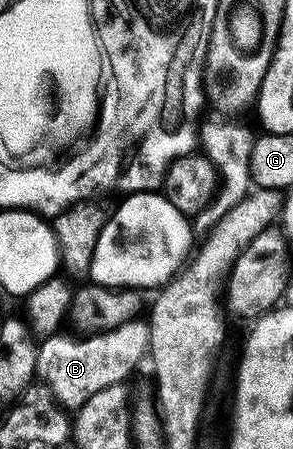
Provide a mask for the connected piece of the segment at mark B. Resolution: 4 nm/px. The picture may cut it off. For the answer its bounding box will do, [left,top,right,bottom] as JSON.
[35,321,149,409]

